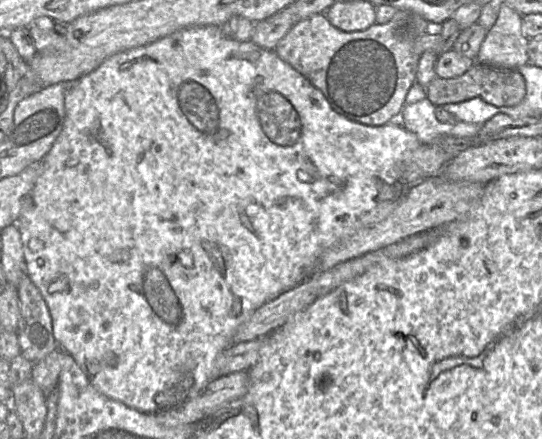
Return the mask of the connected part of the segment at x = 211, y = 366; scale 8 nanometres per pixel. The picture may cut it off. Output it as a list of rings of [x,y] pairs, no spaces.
[[[208,25],[179,30],[151,44],[116,53],[104,60],[95,70],[73,83],[64,100],[65,120],[63,128],[53,146],[42,160],[42,172],[30,193],[32,205],[22,210],[17,227],[20,230],[27,274],[42,294],[52,318],[53,333],[58,348],[68,352],[87,375],[91,384],[103,395],[122,402],[144,413],[158,413],[178,407],[197,396],[207,385],[219,378],[215,375],[217,357],[234,345],[236,329],[264,304],[295,288],[310,278],[317,270],[322,254],[354,234],[360,228],[374,225],[384,220],[395,207],[396,202],[410,188],[403,188],[400,181],[400,165],[408,155],[422,143],[412,132],[396,122],[382,126],[368,126],[346,119],[330,106],[322,92],[292,66],[278,57],[274,50],[263,49],[251,40],[239,42],[227,38],[220,26]]]

